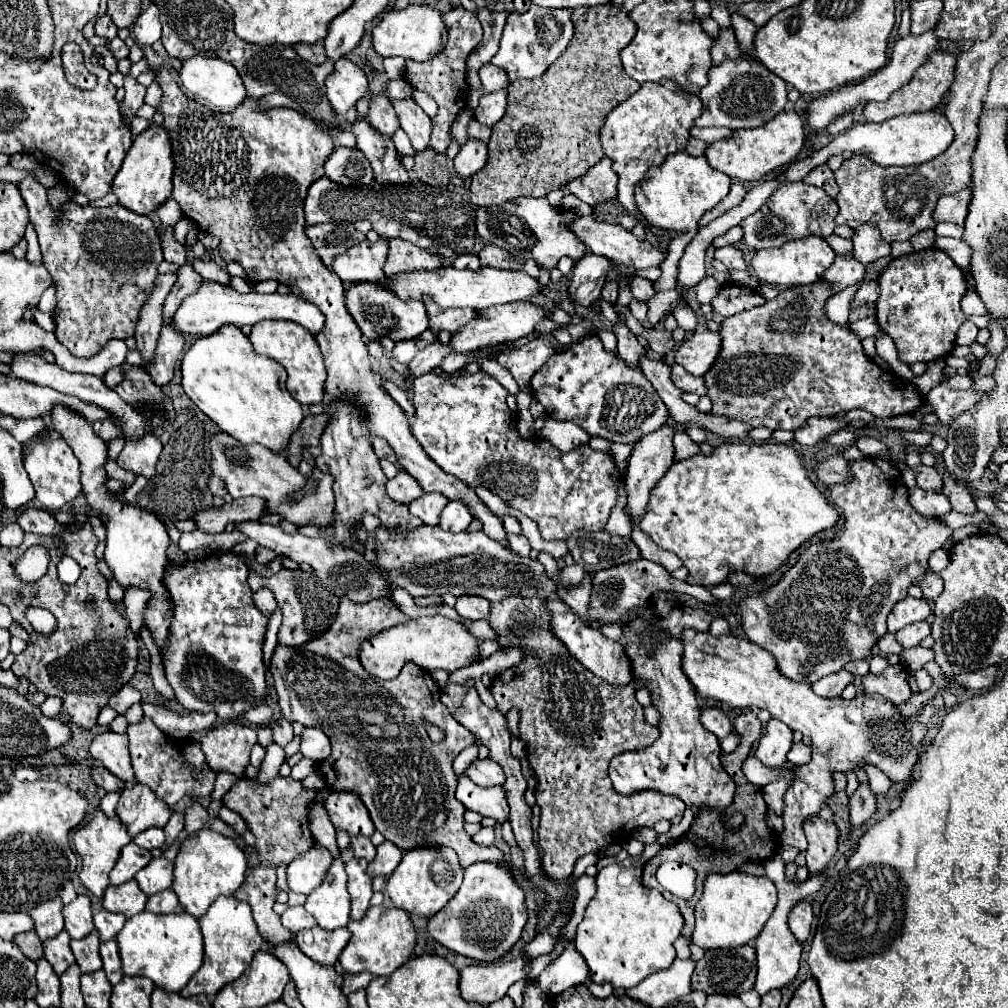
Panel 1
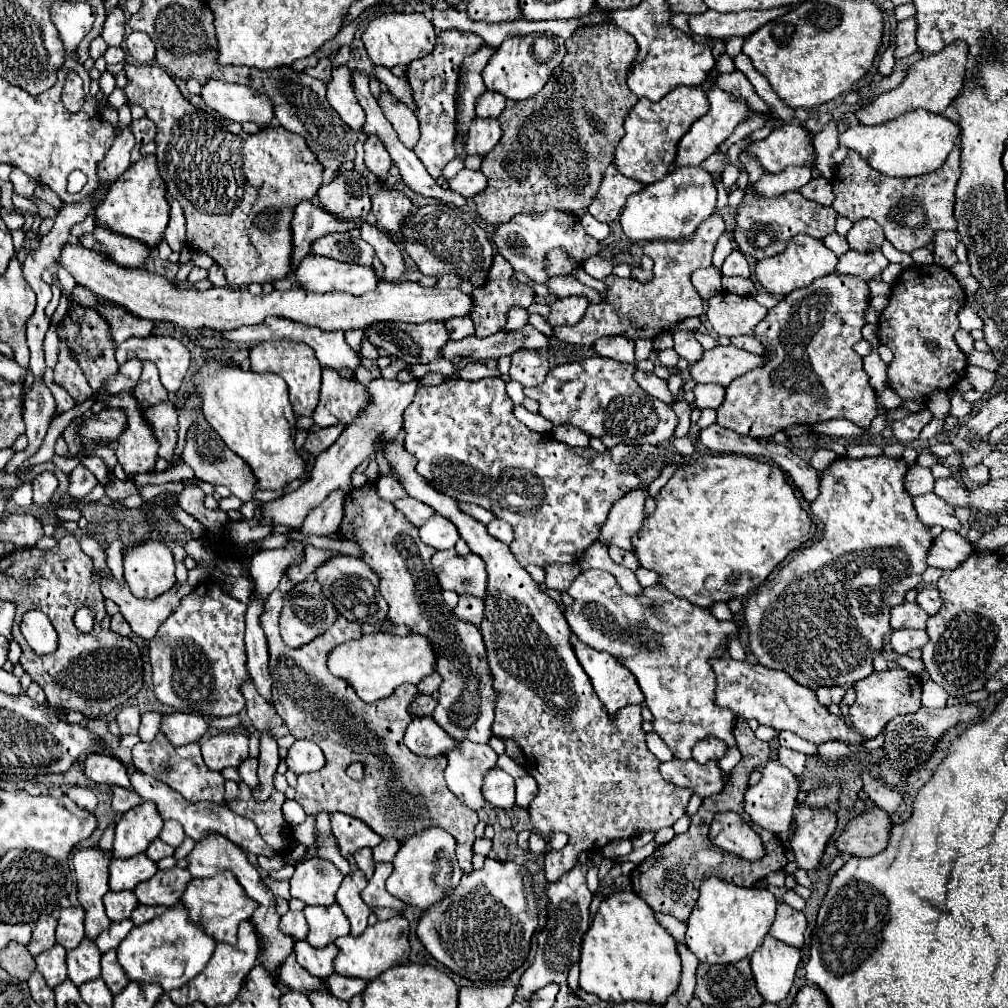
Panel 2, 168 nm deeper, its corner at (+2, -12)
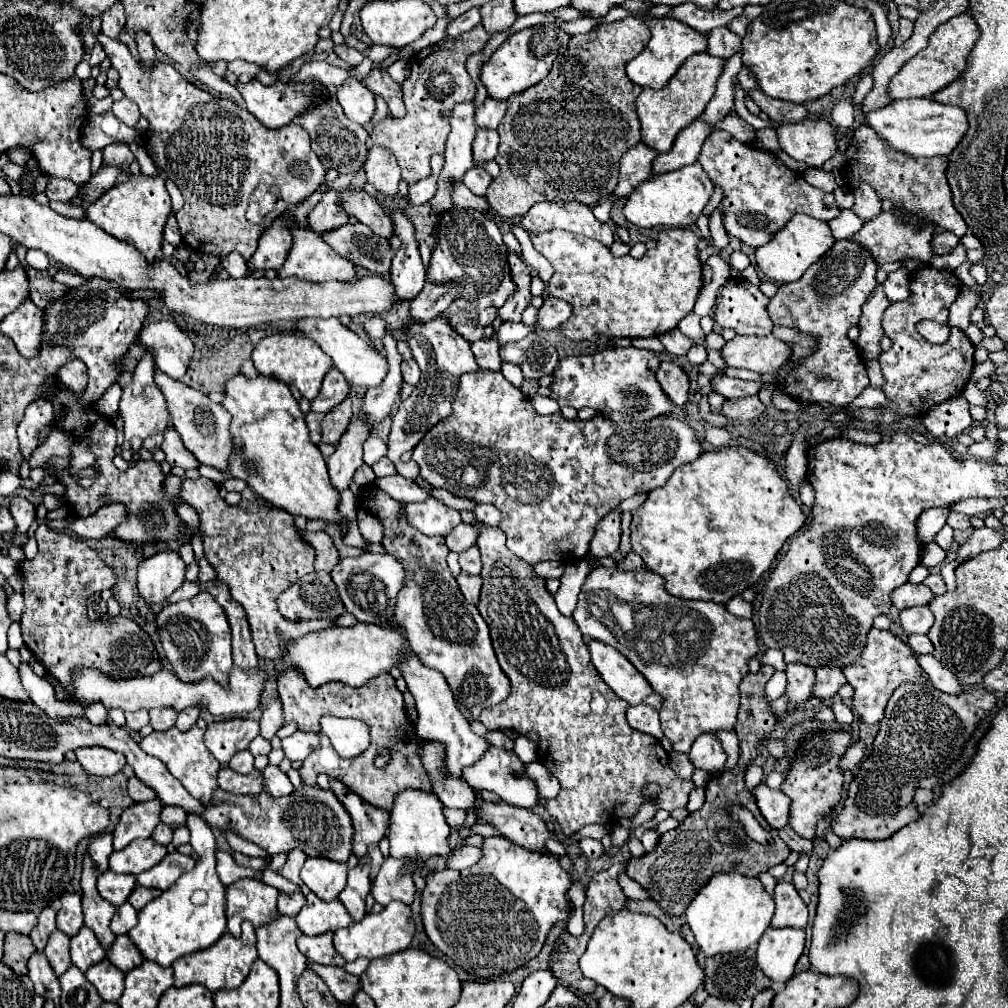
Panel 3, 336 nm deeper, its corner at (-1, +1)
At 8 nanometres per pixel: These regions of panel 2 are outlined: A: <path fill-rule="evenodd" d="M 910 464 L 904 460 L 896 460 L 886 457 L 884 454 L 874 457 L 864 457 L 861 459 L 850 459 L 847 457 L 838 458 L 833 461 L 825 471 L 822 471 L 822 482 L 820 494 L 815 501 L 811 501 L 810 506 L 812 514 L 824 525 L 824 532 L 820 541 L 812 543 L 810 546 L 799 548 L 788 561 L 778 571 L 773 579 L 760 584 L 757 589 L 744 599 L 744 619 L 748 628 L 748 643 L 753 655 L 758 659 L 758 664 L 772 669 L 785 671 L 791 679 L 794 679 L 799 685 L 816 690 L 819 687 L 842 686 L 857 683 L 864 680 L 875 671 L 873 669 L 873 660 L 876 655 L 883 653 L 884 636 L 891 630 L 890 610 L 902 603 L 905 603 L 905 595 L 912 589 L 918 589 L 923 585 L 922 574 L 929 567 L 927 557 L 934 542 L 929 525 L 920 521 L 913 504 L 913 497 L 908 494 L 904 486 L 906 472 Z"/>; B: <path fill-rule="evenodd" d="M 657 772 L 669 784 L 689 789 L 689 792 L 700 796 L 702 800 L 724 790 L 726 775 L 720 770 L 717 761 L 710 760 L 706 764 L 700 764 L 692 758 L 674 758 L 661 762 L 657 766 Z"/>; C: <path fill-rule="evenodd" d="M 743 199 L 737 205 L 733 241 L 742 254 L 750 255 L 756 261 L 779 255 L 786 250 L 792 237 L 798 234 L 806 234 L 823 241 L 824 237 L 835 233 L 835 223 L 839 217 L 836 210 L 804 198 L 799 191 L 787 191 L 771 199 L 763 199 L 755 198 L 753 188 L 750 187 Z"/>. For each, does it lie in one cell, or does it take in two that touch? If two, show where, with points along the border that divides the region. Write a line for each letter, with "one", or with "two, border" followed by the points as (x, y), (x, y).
A: one
B: one
C: one

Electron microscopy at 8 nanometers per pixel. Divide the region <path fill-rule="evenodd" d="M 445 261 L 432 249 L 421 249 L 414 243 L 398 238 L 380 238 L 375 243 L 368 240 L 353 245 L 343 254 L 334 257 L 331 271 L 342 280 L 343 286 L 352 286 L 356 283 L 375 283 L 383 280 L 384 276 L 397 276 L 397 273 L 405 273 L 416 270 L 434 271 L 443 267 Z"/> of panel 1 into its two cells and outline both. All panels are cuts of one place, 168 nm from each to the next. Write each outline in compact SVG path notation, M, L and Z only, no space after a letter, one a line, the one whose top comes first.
M385 238L375 243L365 240L334 257L331 271L338 275L345 287L364 282L379 284L385 276L386 258L388 245Z
M387 239L387 245L388 258L383 267L385 276L397 276L397 273L421 269L434 271L445 264L436 251L421 249L410 241Z

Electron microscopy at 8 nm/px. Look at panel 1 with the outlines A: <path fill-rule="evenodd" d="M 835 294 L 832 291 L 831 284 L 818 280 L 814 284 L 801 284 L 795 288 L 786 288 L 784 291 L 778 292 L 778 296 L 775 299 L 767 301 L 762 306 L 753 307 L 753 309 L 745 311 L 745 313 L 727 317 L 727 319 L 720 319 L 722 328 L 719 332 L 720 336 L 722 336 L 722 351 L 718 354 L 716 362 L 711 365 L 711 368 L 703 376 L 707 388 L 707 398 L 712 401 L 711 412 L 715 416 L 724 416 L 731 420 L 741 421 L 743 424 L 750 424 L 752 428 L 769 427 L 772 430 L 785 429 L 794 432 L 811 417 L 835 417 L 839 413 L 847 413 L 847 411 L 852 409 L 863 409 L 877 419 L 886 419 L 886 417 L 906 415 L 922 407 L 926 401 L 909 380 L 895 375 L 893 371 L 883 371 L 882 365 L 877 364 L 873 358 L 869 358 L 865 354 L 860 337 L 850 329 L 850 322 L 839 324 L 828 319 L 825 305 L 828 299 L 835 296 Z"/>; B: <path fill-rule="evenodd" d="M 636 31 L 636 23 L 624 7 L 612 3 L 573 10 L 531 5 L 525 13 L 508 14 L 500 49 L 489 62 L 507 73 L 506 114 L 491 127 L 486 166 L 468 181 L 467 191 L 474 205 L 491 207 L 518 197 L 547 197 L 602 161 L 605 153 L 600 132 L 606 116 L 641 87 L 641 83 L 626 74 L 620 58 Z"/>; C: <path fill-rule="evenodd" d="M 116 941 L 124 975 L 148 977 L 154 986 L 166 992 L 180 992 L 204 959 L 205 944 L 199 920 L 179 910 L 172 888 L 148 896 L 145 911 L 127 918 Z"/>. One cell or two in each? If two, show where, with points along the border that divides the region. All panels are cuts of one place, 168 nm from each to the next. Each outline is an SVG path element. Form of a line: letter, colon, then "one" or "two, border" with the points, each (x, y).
A: one
B: two, border (572, 10), (570, 17), (573, 32), (567, 47), (539, 76), (518, 78), (509, 82)
C: two, border (179, 910), (172, 913), (145, 911)

